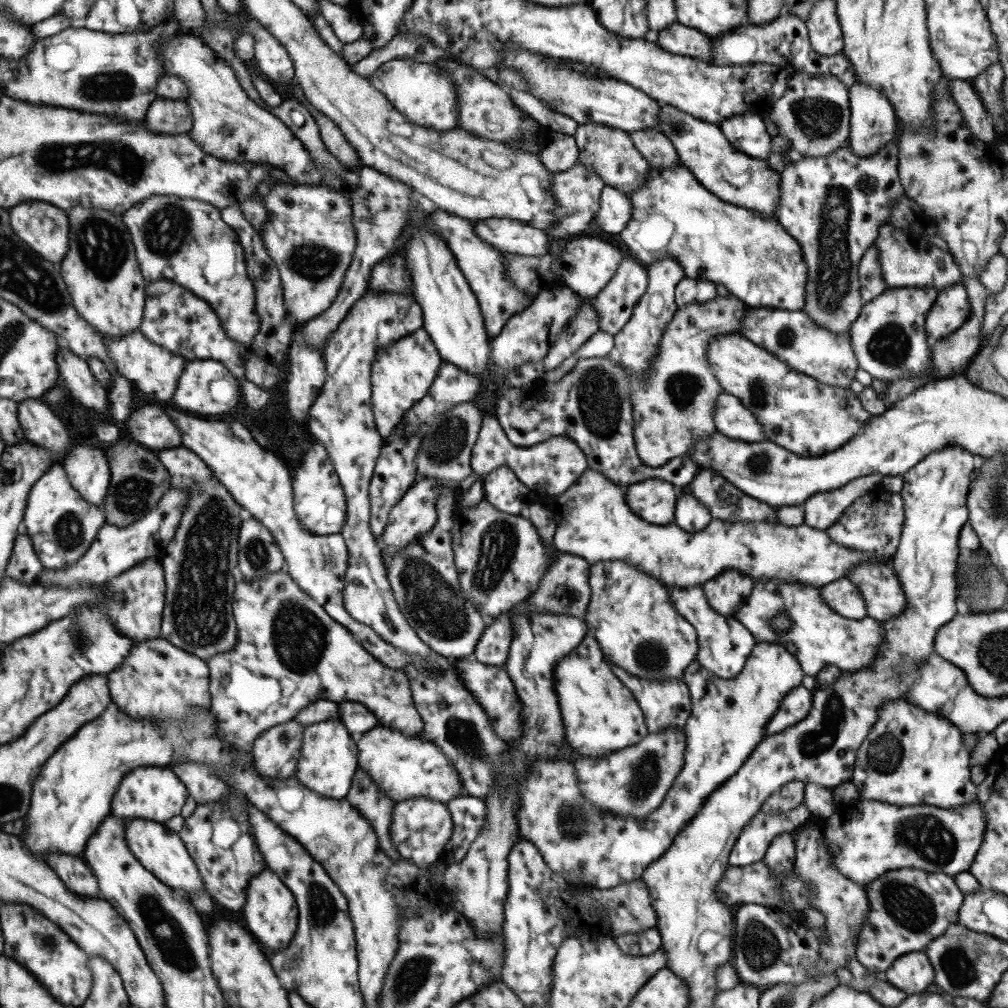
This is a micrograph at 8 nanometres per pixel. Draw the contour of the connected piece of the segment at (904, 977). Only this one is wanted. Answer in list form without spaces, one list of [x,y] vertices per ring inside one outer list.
[[[923,951],[909,952],[896,957],[893,964],[880,975],[894,988],[907,996],[925,994],[934,982],[934,972]]]

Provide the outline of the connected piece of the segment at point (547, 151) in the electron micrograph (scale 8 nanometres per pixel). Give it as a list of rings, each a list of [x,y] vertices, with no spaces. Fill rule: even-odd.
[[[561,134],[547,139],[538,156],[545,170],[563,172],[577,164],[578,148],[571,135]]]

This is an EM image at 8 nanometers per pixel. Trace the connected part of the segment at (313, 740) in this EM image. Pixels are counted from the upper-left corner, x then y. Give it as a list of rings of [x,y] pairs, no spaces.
[[[336,720],[305,725],[298,752],[294,777],[305,788],[327,798],[341,799],[349,790],[352,776],[358,769],[355,736]]]

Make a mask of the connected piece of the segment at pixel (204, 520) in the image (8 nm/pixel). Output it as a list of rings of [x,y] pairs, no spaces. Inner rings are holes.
[[[179,446],[155,453],[170,476],[170,486],[184,490],[189,497],[175,534],[163,548],[161,563],[157,566],[158,575],[164,579],[164,605],[158,634],[176,648],[205,661],[235,645],[231,595],[237,577],[238,530],[244,513],[192,450]]]

